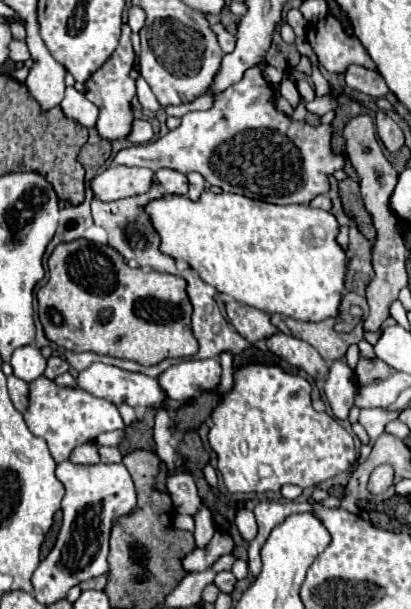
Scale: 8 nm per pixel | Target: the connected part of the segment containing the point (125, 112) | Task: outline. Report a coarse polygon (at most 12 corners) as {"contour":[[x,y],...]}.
{"contour":[[122,24],[114,54],[84,82],[104,140],[126,138],[136,96]]}

